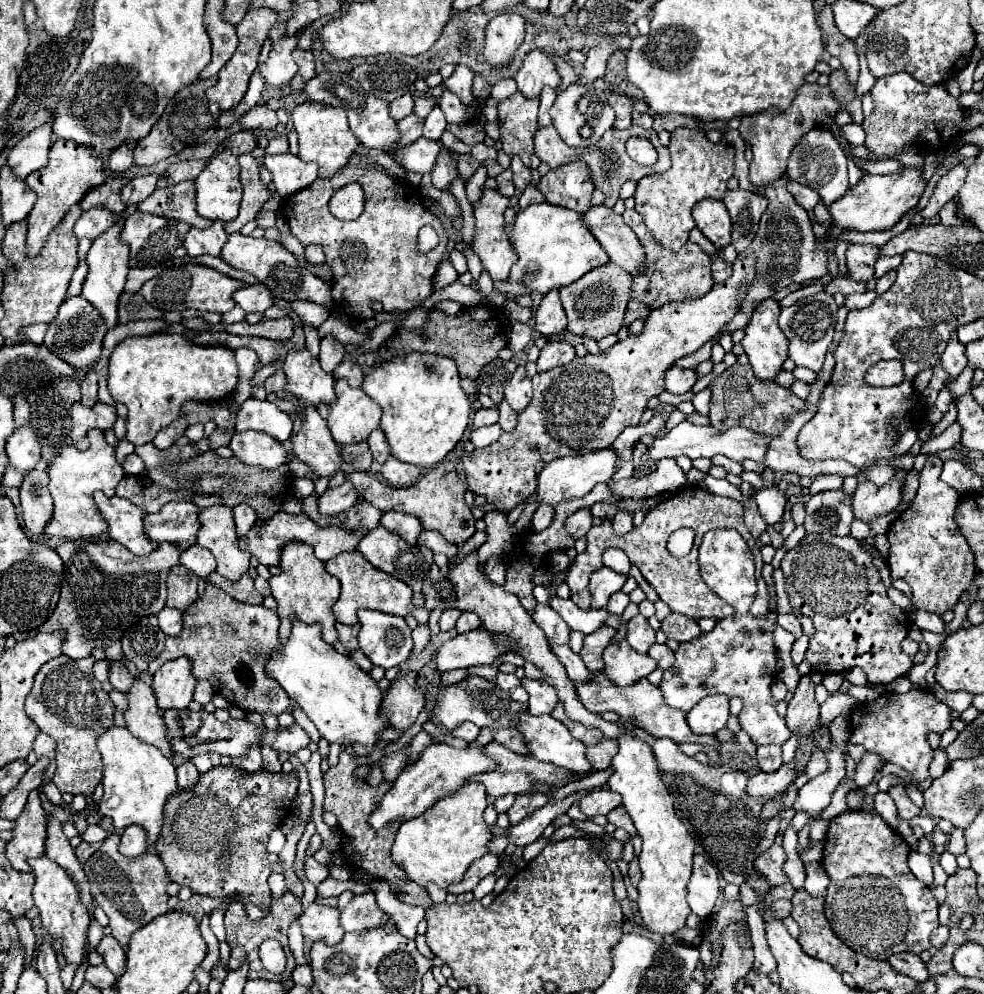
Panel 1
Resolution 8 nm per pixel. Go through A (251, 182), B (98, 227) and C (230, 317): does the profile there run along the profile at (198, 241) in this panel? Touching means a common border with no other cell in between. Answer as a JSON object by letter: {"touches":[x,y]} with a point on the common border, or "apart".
{"A":{"touches":[224,228]},"B":"apart","C":"apart"}

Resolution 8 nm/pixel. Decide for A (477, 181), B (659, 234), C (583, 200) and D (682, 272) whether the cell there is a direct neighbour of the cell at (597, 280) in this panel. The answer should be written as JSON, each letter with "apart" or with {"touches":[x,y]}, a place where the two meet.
{"A":"apart","B":"apart","C":"apart","D":{"touches":[630,287]}}

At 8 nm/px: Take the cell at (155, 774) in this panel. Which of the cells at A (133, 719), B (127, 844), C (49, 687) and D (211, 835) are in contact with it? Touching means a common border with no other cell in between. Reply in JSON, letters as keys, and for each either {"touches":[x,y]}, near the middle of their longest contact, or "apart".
{"A":{"touches":[147,743]},"B":{"touches":[143,828]},"C":{"touches":[99,751]},"D":{"touches":[164,806]}}

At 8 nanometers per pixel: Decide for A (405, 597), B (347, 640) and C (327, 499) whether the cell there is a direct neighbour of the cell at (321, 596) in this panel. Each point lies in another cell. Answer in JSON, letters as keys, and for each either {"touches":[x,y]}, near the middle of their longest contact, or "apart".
{"A":{"touches":[339,590]},"B":{"touches":[336,631]},"C":"apart"}

